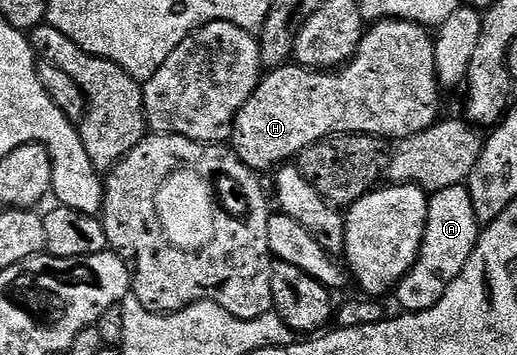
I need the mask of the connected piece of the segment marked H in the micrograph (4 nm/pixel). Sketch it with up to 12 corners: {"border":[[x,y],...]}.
{"border":[[394,19],[338,71],[288,63],[241,107],[233,152],[276,167],[336,133],[440,120],[435,43]]}

